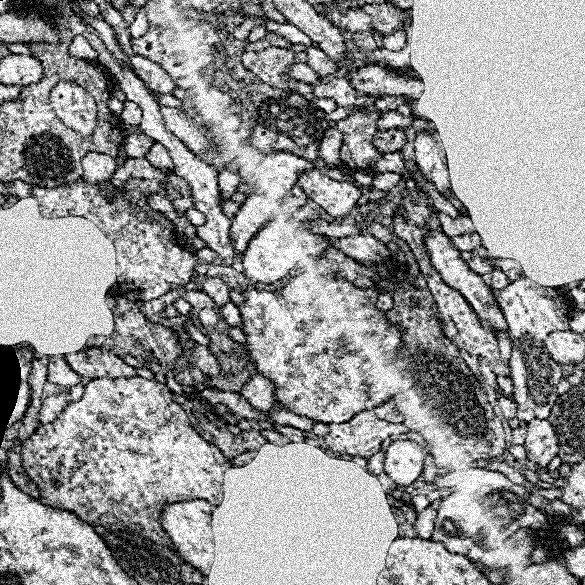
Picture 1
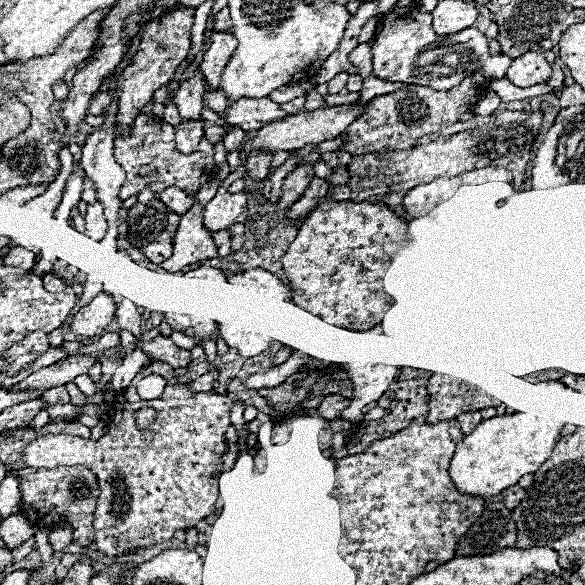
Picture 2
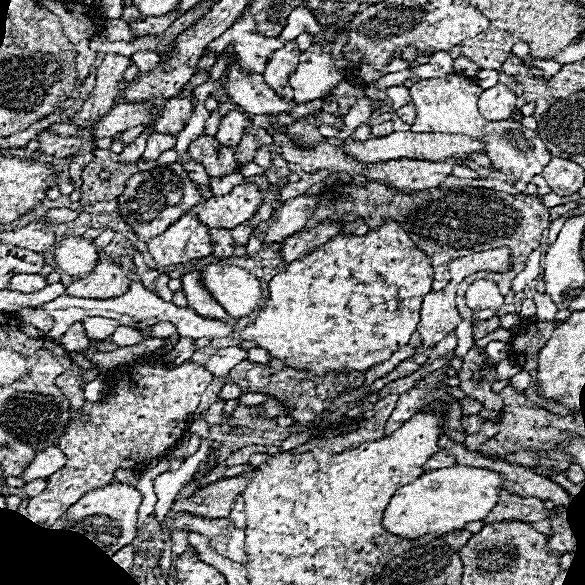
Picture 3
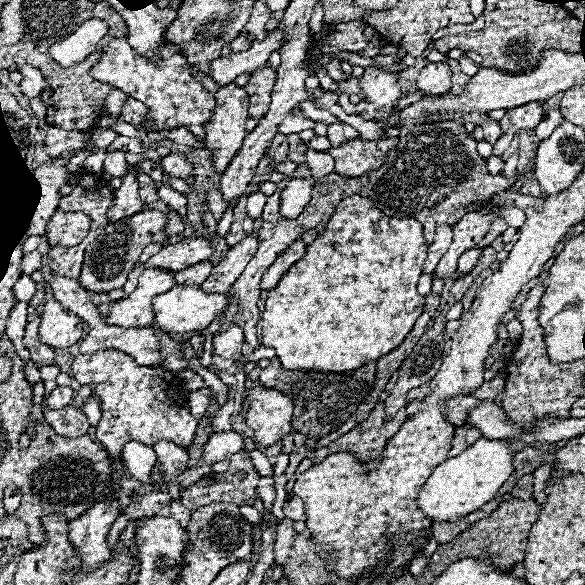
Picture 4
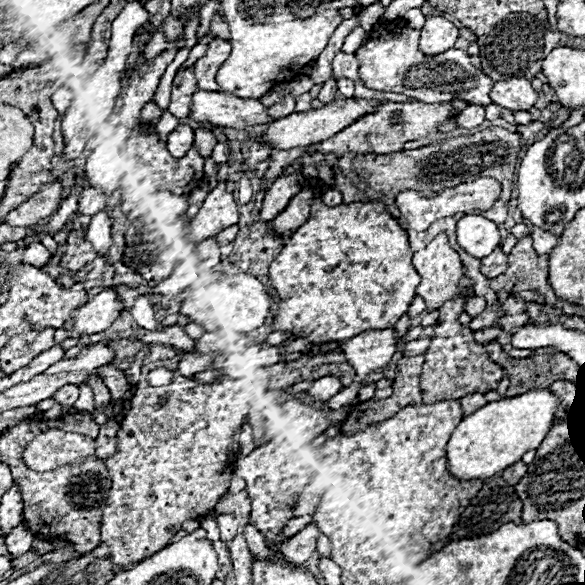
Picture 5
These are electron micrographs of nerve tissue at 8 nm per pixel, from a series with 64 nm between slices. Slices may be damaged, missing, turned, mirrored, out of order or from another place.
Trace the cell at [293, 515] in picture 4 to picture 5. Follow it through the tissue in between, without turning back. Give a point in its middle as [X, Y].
[331, 573]

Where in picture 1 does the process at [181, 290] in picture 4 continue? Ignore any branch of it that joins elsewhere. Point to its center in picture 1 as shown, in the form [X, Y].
[270, 254]

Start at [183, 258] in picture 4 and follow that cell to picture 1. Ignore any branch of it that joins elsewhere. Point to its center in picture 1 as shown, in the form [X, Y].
[339, 198]

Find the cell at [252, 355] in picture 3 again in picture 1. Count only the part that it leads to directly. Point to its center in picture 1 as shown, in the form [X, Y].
[230, 314]

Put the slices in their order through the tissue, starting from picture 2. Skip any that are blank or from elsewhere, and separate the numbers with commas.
2, 5, 1, 3, 4

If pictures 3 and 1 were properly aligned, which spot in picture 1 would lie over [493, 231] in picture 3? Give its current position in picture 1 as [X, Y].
[452, 416]

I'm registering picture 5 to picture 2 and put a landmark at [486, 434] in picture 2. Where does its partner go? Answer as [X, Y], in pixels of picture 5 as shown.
[486, 413]

